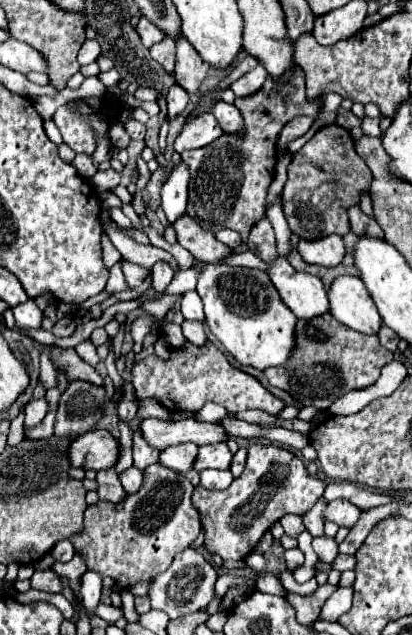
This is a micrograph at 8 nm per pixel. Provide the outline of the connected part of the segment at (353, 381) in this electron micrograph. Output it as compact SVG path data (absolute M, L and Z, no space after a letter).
M331 313L313 319L299 319L295 325L295 347L281 367L265 369L265 377L273 387L287 391L297 403L327 411L333 401L343 397L349 389L363 389L373 385L381 367L393 359L393 353L379 343L379 335L363 335L345 325L337 327Z

